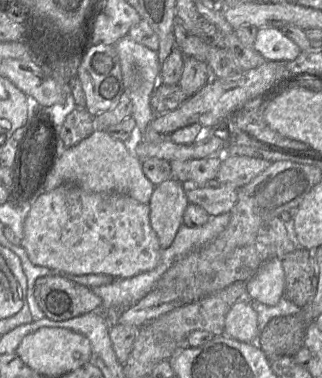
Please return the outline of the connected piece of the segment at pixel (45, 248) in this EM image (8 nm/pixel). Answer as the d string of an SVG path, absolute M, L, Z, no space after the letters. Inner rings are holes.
M63 184L52 191L41 192L27 204L21 246L30 261L64 275L110 275L127 279L154 269L161 259L162 248L152 229L148 204L123 194L92 193L74 184Z

